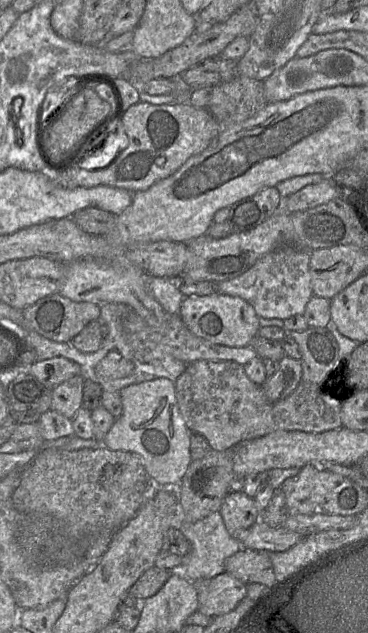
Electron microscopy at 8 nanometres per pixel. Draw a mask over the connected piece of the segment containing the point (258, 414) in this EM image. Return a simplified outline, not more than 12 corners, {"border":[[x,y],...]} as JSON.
{"border":[[234,361],[176,380],[180,413],[211,450],[278,430],[341,428],[346,390],[301,380],[270,402]]}

